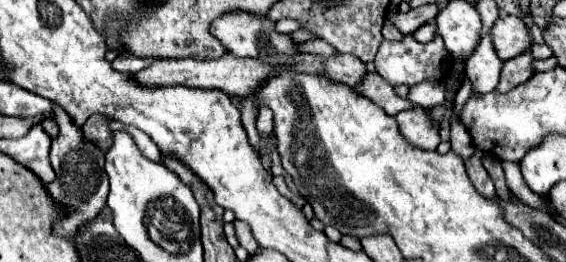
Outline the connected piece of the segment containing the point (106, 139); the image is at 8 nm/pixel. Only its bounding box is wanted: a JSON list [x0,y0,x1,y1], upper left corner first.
[82,115,112,151]

